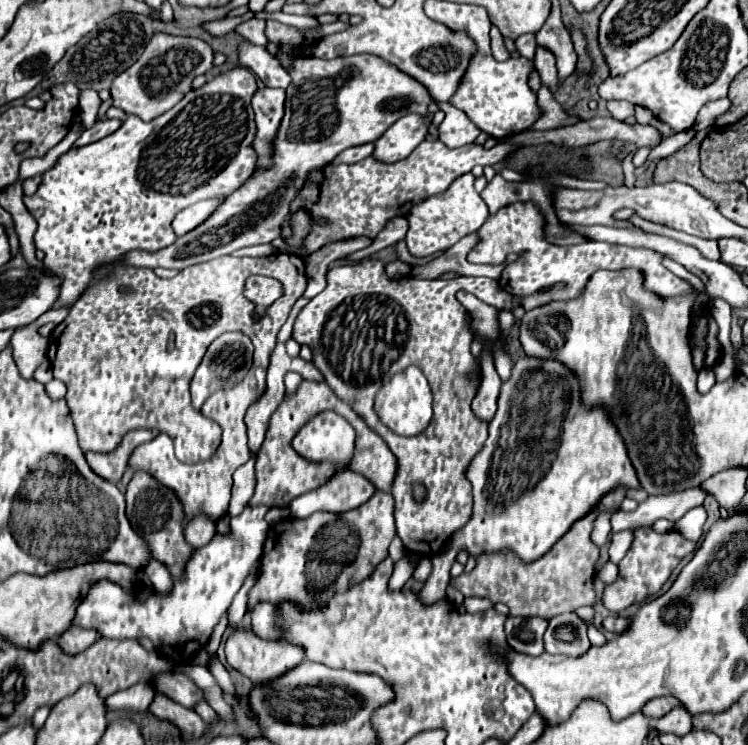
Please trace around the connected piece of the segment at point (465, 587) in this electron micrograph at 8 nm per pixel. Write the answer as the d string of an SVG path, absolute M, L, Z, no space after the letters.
M618 487L610 493L606 493L600 503L596 505L590 515L584 515L570 527L570 531L538 561L534 563L522 563L512 553L506 551L506 555L480 555L478 565L472 573L464 573L450 579L450 587L458 589L464 597L476 595L486 597L492 603L504 603L510 609L512 617L544 617L552 619L554 615L576 611L584 605L596 603L596 591L594 591L594 575L596 575L596 561L600 557L600 547L592 541L592 529L594 521L600 513L600 509L620 509L622 499L626 497L628 489Z

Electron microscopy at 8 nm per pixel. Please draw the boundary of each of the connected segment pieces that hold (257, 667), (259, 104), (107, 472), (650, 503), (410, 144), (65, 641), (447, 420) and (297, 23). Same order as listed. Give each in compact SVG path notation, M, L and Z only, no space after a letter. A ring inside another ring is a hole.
M240 629L230 633L224 651L226 651L226 661L234 669L238 669L246 677L250 677L256 685L278 679L278 675L284 675L286 671L298 667L306 659L306 653L298 645L282 643L282 641L266 641L266 639L260 639L254 631L240 631Z
M268 87L258 89L252 97L252 109L256 113L256 127L258 127L254 139L254 149L258 153L258 167L268 167L272 153L272 139L284 115L284 91Z
M138 429L138 431L130 431L128 435L124 435L122 443L110 451L110 455L100 455L100 453L92 453L88 451L86 453L86 461L90 465L90 469L94 473L98 473L102 479L108 479L112 483L118 483L124 469L126 469L126 463L128 463L128 457L130 453L134 451L134 447L138 447L140 443L146 443L150 441L152 437L156 437L158 431L148 431L148 429Z
M690 487L682 491L672 491L666 495L650 495L644 503L638 505L636 511L624 513L618 511L612 515L612 533L624 531L624 529L638 529L638 527L650 527L656 519L668 519L678 521L688 509L702 505L706 499L706 493L702 487Z
M410 113L402 119L398 119L384 135L382 139L378 139L374 145L374 157L386 163L394 163L400 161L404 157L408 157L428 135L428 127L432 123L432 113L426 115L418 115L418 113Z
M70 627L68 631L64 631L64 635L58 637L58 645L62 647L64 653L76 655L76 653L84 651L86 647L90 647L98 637L100 635L96 631L80 629L80 627Z
M364 259L358 265L338 265L328 271L328 285L322 293L318 293L298 314L292 337L300 345L310 345L314 365L324 375L326 383L332 387L332 391L374 429L382 439L388 443L388 447L398 457L398 475L392 487L392 495L396 501L394 517L396 517L396 531L398 537L404 541L404 547L410 553L418 553L424 557L432 557L436 551L446 545L450 535L458 531L472 513L472 487L466 479L466 467L470 465L470 459L482 451L484 441L488 437L488 423L478 419L470 407L478 387L480 387L480 359L472 355L470 345L474 341L474 335L468 325L468 315L462 303L458 303L456 293L468 291L478 295L480 301L486 301L492 307L500 307L504 311L512 311L520 307L520 299L512 297L508 291L504 291L498 281L488 277L454 277L454 279L420 280L412 277L402 279L388 279L384 275L384 263L376 259ZM416 365L426 375L432 395L434 395L434 417L430 425L414 435L414 437L402 437L394 435L382 421L378 421L378 415L374 411L374 395L378 389L390 381L398 371ZM414 483L422 483L426 489L426 499L418 503L414 499Z
M260 11L260 13L256 13L256 17L260 17L260 19L276 19L276 21L280 21L280 23L284 23L284 25L292 25L292 27L298 27L300 31L302 29L318 29L320 27L320 23L318 23L318 19L316 17L298 17L298 15L286 15L286 13L282 13L282 11L278 11L278 13L264 13L264 11Z

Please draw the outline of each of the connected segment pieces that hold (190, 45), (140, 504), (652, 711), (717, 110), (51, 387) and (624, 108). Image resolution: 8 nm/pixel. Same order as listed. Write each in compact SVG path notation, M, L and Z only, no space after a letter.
M154 33L140 59L112 81L110 91L114 107L122 109L124 113L138 115L144 121L152 121L172 109L192 89L192 79L196 75L212 69L212 59L214 55L210 45L198 37Z
M144 471L134 473L126 487L126 515L132 529L148 543L150 555L162 561L172 575L182 575L182 567L190 557L190 545L182 537L182 503L168 487L160 485L154 477Z
M656 697L656 699L652 699L650 703L646 703L642 707L642 713L646 717L662 717L662 715L666 715L676 705L680 705L680 703L674 697Z
M728 97L704 105L704 107L700 109L700 113L698 113L698 119L696 119L696 123L694 123L694 129L696 129L696 131L700 131L700 129L712 129L712 127L716 125L716 119L718 119L720 115L724 115L730 107L732 107L732 103L730 103Z
M53 379L50 383L46 383L46 391L52 399L62 399L66 395L66 385L60 380Z
M608 101L608 111L614 119L628 119L630 115L634 115L634 105L628 101Z

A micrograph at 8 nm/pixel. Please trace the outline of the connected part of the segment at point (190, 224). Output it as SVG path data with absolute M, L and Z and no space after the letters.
M208 199L208 201L200 201L196 205L190 205L186 207L184 211L180 211L174 221L172 221L172 227L174 227L174 233L180 237L188 231L192 231L194 227L198 227L202 221L206 221L206 217L218 207L222 199Z

